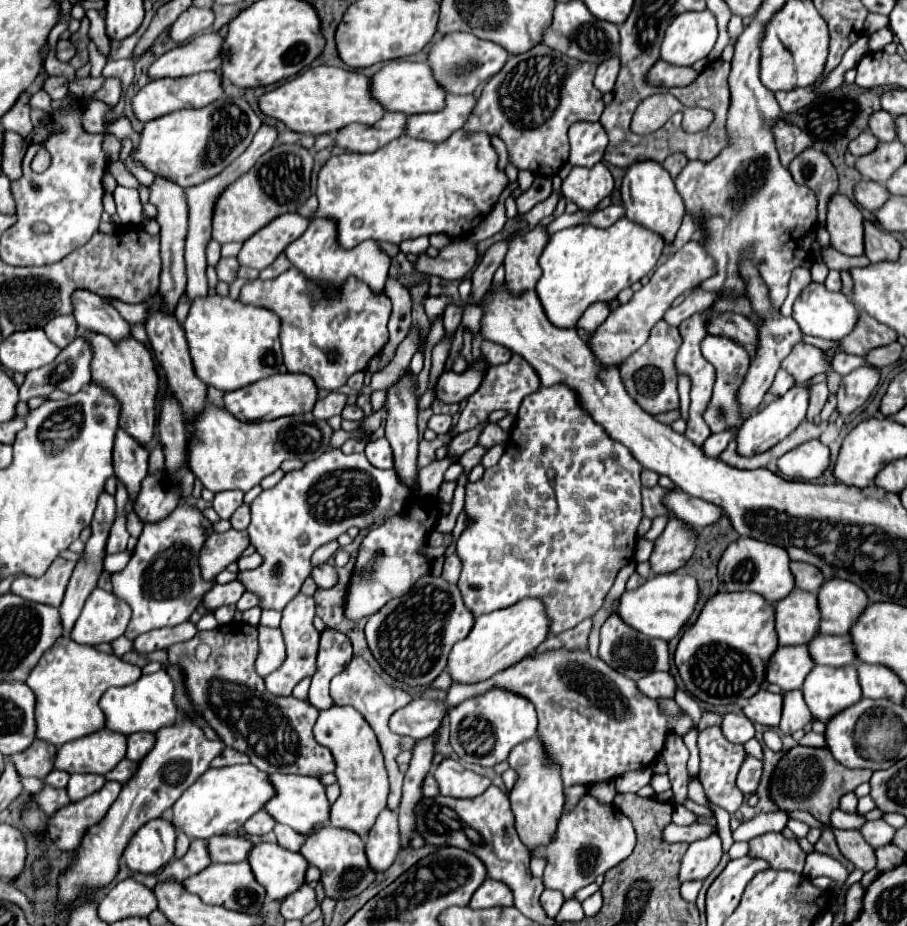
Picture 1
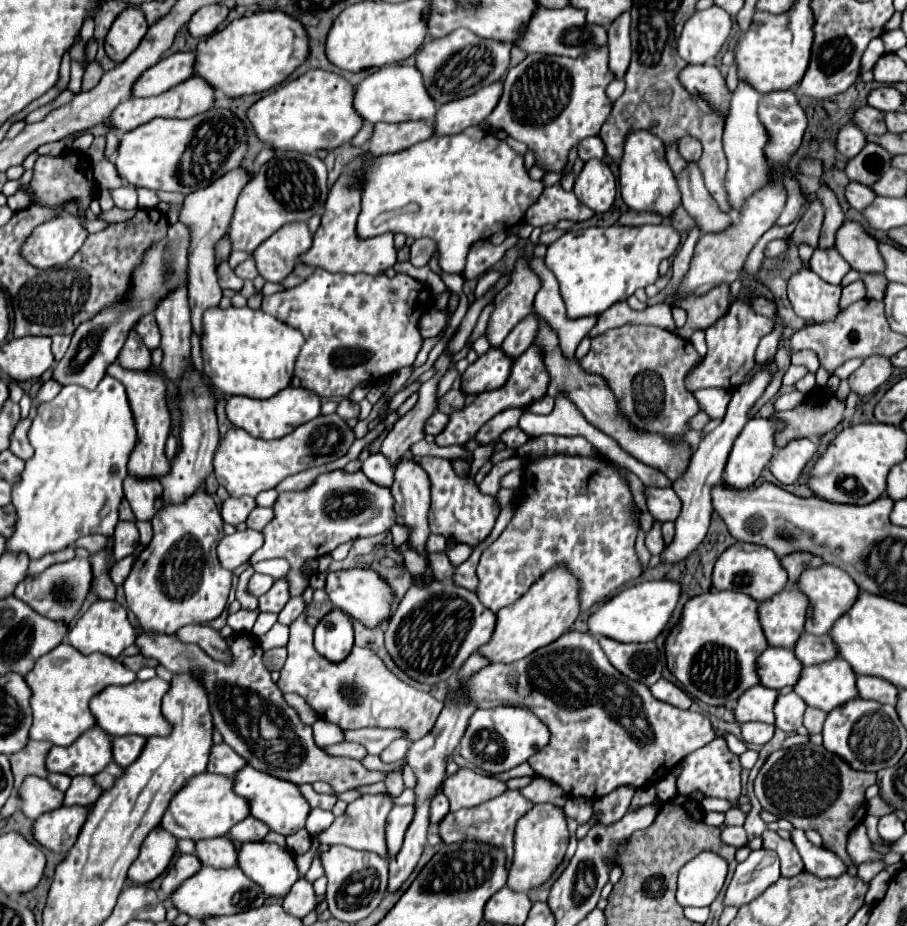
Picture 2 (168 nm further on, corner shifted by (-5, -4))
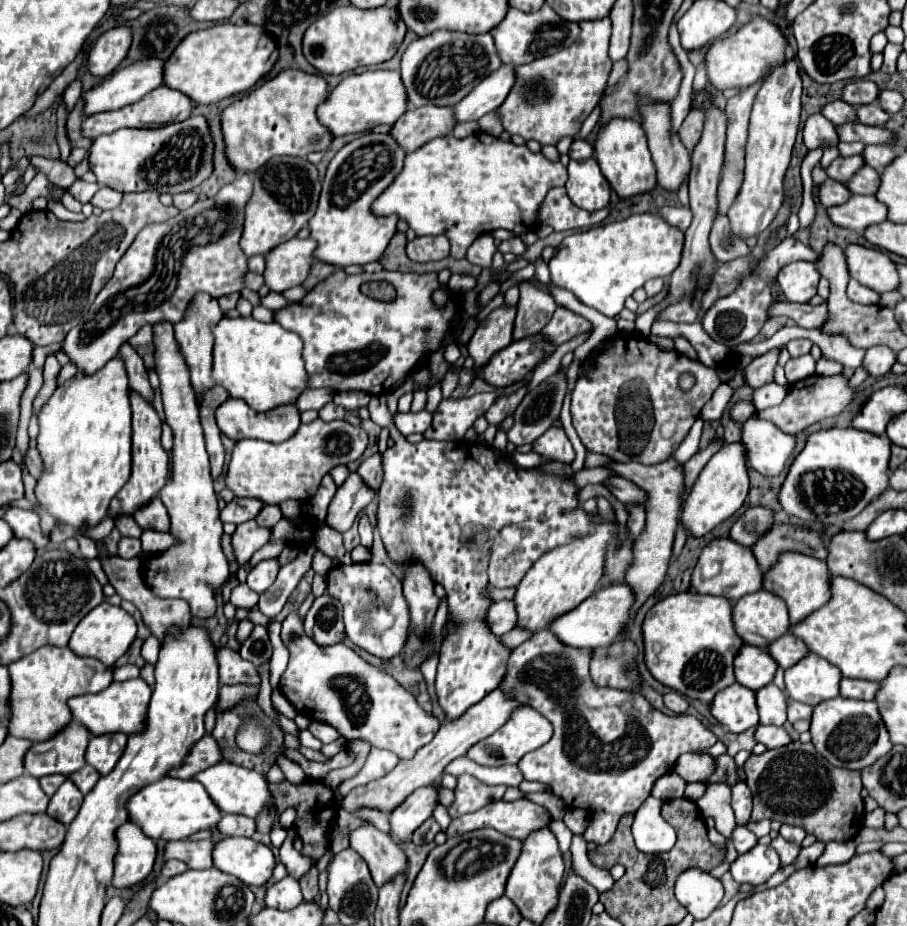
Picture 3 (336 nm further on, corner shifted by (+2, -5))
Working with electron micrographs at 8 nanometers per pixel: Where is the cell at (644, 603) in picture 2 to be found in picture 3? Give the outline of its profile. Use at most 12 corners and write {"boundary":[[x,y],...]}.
{"boundary":[[625,583],[597,589],[547,629],[569,647],[609,647],[633,605]]}

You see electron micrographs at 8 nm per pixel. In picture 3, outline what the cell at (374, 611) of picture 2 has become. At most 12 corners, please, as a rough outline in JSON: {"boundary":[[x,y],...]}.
{"boundary":[[377,563],[337,565],[327,593],[345,633],[391,661],[409,637],[403,583]]}

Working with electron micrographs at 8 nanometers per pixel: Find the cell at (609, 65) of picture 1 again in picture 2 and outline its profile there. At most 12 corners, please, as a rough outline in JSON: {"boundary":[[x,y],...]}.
{"boundary":[[630,12],[608,28],[610,72],[622,80],[630,64]]}

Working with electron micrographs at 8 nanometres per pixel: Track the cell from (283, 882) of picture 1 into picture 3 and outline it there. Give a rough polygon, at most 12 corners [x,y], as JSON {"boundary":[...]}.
{"boundary":[[225,837],[211,853],[219,871],[245,885],[265,885],[271,849]]}

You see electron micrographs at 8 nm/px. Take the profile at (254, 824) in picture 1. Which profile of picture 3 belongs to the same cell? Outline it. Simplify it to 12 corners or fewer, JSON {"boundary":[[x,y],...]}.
{"boundary":[[223,815],[217,829],[227,837],[251,837],[255,821]]}

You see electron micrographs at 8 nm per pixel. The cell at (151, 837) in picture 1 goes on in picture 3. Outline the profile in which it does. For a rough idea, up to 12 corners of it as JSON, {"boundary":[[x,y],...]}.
{"boundary":[[139,825],[117,829],[113,887],[153,871],[157,845]]}

